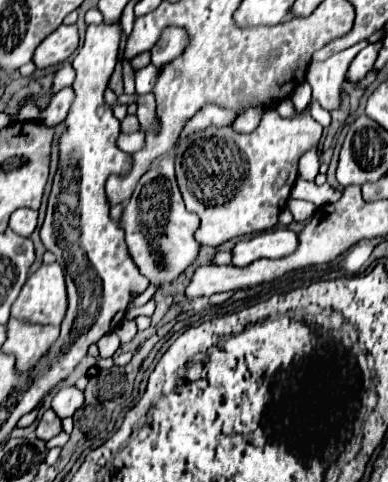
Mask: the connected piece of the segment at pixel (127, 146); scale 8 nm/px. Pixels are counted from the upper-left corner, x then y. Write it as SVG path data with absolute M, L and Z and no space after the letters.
M121 132L119 138L117 139L117 146L121 148L121 150L123 150L124 152L134 153L143 148L143 146L135 146L135 144L133 144L133 140L131 140L131 134L133 134L133 132Z

